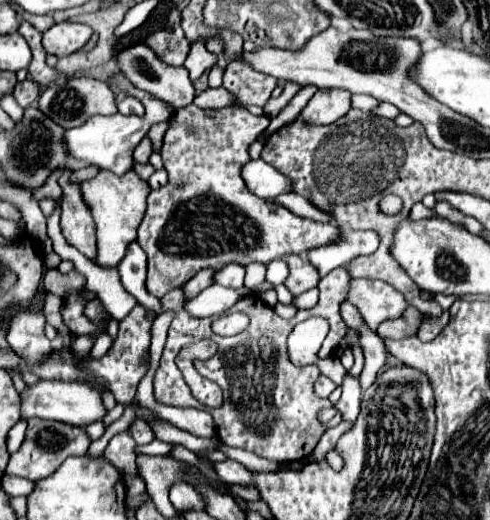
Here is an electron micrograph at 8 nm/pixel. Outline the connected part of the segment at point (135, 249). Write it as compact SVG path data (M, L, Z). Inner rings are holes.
M136 240L130 242L124 258L118 264L118 272L120 272L124 288L132 296L136 296L138 304L146 306L148 310L152 310L156 314L162 314L162 310L164 310L162 302L158 298L154 298L152 294L148 294L148 290L144 286L144 282L146 282L146 254L138 246Z

